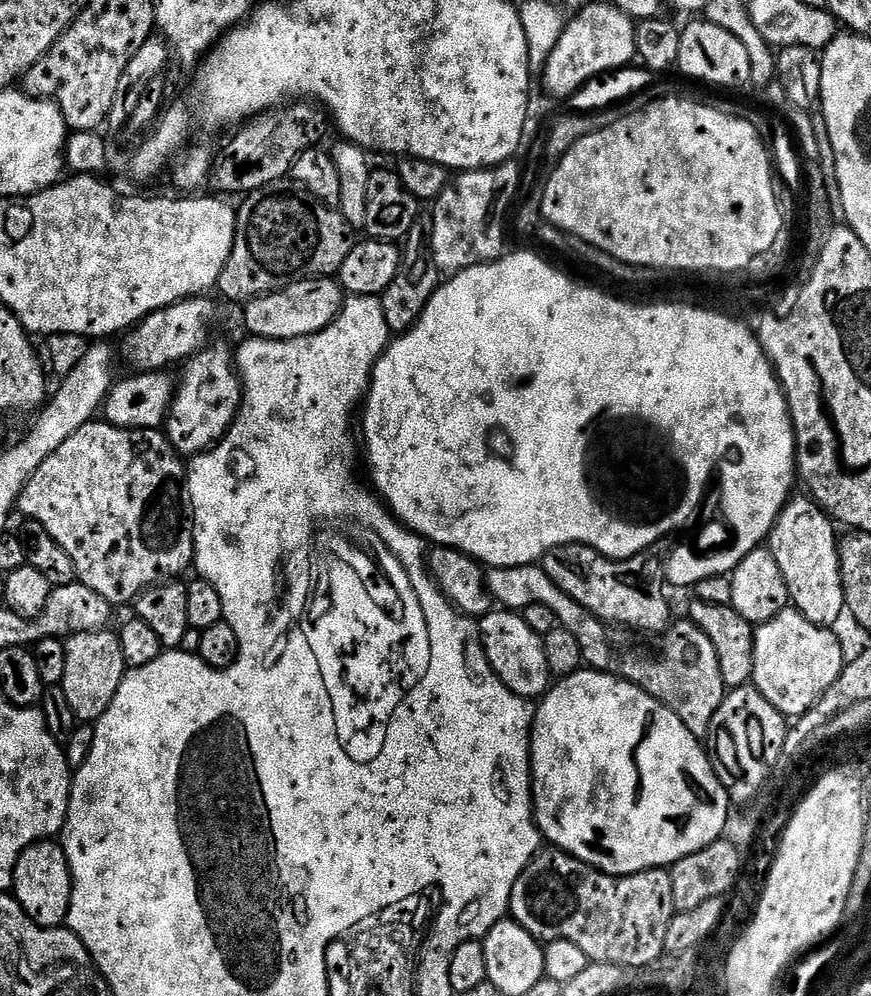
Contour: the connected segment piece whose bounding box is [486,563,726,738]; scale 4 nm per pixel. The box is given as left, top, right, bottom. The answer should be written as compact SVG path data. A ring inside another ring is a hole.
M539 563L509 568L488 568L488 593L504 610L523 610L526 606L541 604L554 610L559 627L570 630L582 646L584 664L597 672L608 672L621 680L628 680L658 702L662 702L698 738L707 737L708 727L722 706L726 689L714 642L702 634L697 624L687 618L673 623L659 634L645 634L631 628L605 624L590 610L586 610L570 594L566 594L544 572Z

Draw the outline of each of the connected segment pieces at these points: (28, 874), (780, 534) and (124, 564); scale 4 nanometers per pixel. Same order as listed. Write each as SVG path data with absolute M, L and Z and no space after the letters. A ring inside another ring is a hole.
M52 840L32 844L18 858L14 870L14 895L25 914L41 928L58 928L67 921L71 902L71 868L63 847Z
M793 495L780 512L767 547L776 556L778 570L786 578L791 607L797 608L810 622L832 628L840 620L846 601L840 573L840 544L837 525L831 516L807 495Z
M93 422L82 426L74 434L70 434L70 438L66 438L66 442L62 442L62 446L58 446L58 450L54 450L54 454L50 454L47 463L52 466L60 464L60 468L53 470L52 480L40 480L39 475L30 478L30 482L20 492L19 515L21 512L21 517L38 521L46 532L58 542L58 546L62 546L62 550L66 550L66 554L70 554L76 567L77 581L90 590L94 590L94 594L106 598L108 603L113 606L131 605L141 592L165 582L175 581L187 568L193 567L196 555L196 534L186 515L186 464L163 431L154 428L115 428L113 424L107 422Z

